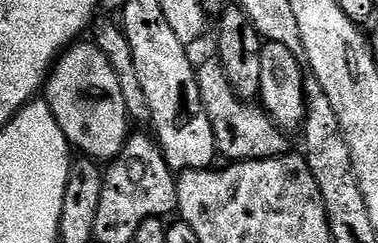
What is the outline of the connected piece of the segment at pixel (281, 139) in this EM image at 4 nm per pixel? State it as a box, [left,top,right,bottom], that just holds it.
[196,56,289,162]

